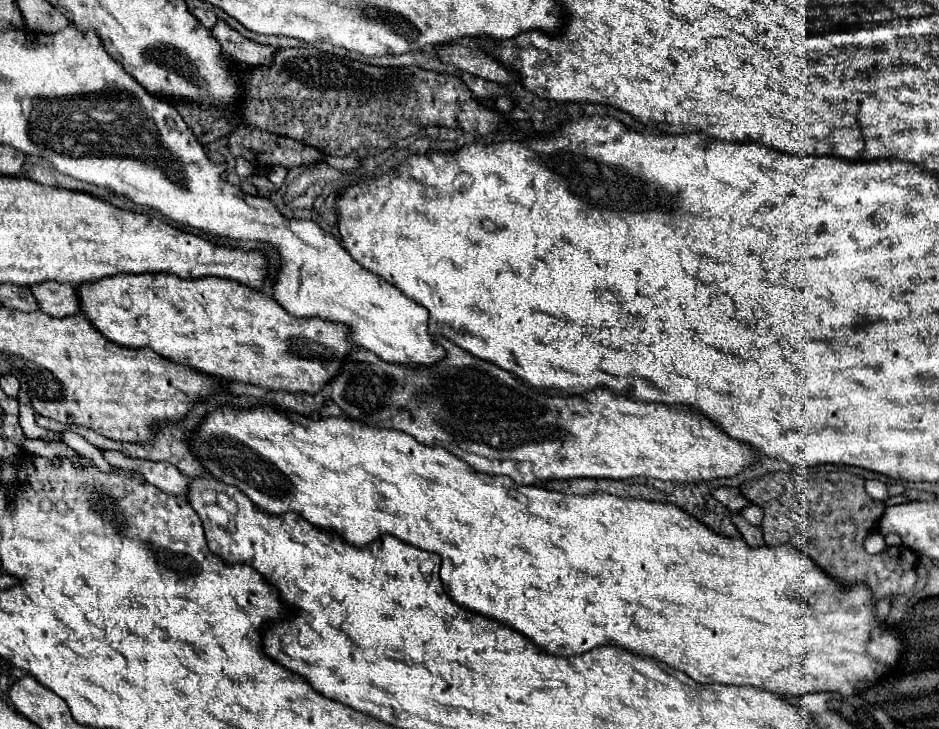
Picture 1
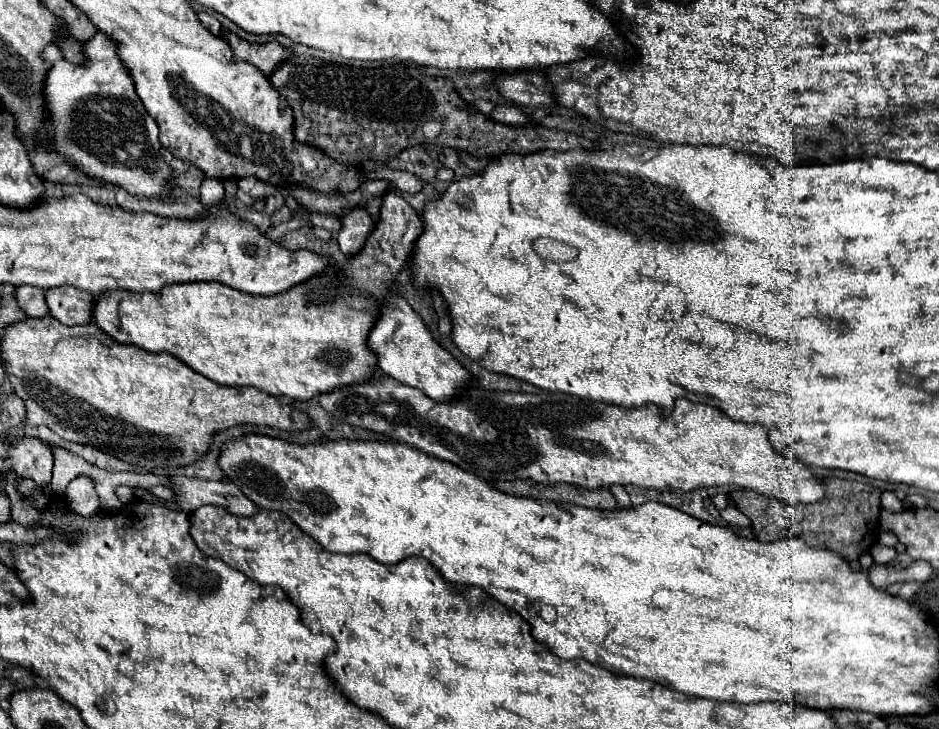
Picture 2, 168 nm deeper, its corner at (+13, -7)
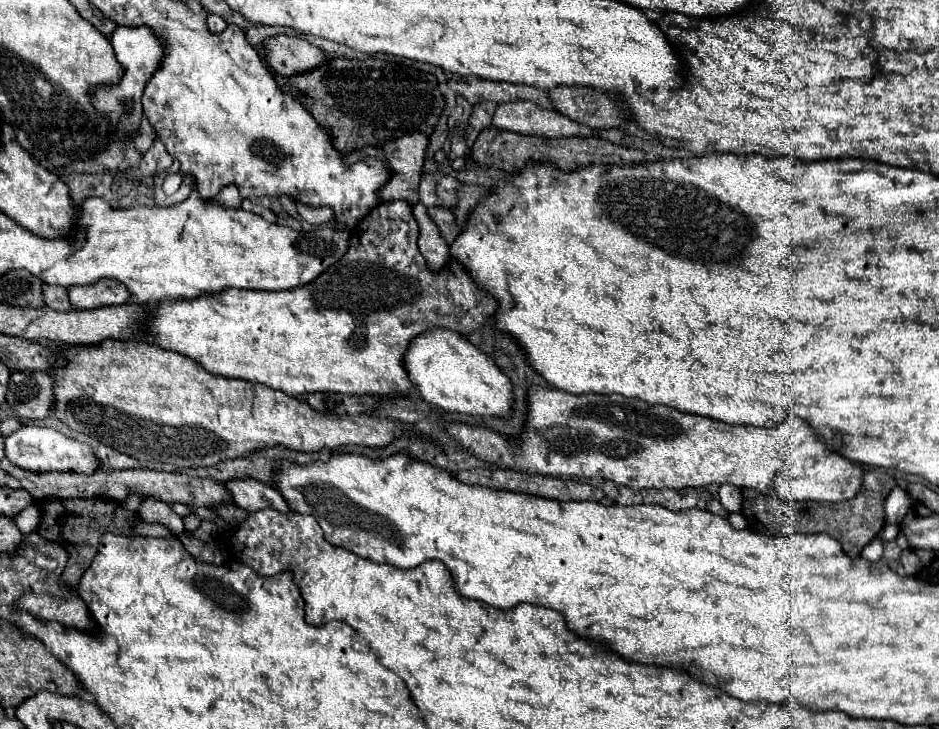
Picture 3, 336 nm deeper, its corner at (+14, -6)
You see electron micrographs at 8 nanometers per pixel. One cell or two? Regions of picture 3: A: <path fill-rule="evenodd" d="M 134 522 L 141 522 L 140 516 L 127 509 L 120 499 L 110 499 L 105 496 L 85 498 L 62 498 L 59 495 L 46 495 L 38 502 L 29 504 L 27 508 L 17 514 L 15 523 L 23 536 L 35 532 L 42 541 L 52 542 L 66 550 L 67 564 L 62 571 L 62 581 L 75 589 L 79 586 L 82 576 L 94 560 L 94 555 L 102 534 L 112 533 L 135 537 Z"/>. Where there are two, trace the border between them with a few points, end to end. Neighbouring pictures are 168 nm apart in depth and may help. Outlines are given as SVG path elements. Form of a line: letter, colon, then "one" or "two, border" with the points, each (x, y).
A: two, border (36, 502), (38, 522), (34, 528), (35, 531)

